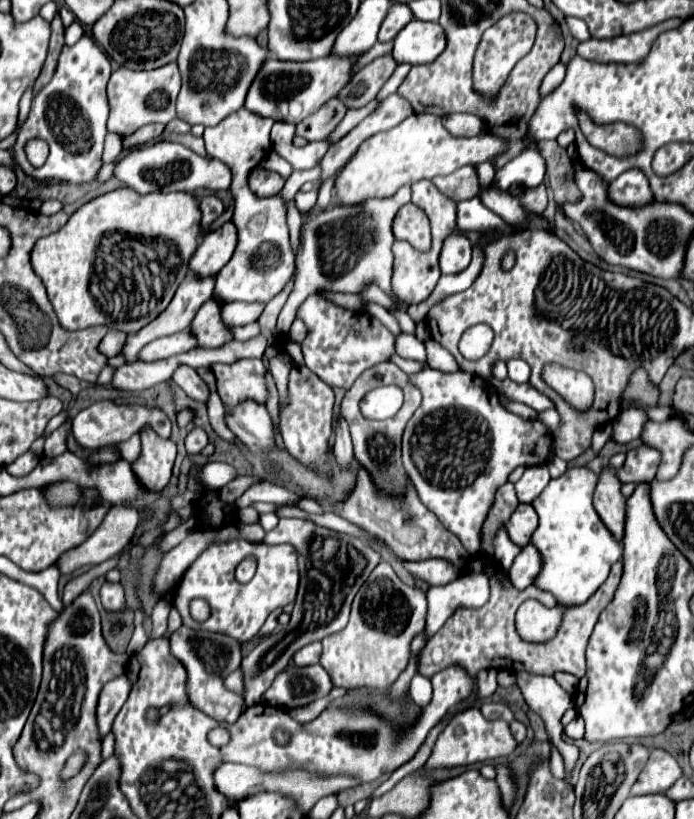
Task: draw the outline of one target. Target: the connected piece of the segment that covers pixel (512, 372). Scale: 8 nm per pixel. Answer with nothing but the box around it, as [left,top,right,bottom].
[507,359,529,383]

